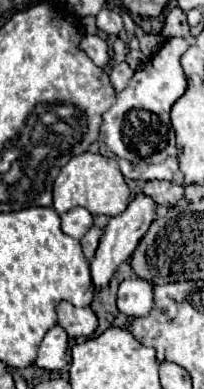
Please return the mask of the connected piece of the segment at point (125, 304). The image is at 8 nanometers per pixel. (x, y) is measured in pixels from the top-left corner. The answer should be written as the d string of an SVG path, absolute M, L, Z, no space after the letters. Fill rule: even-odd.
M129 278L119 284L117 308L129 318L147 316L153 308L153 284L141 278Z

